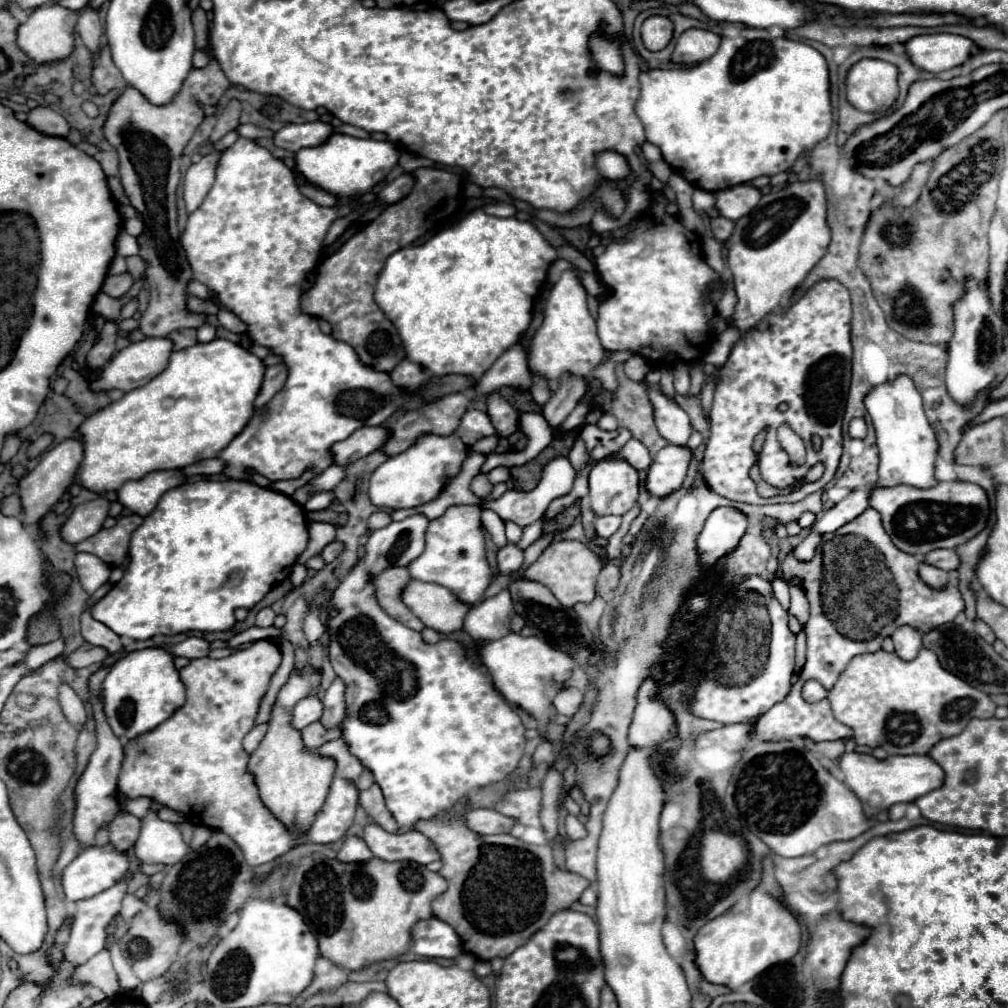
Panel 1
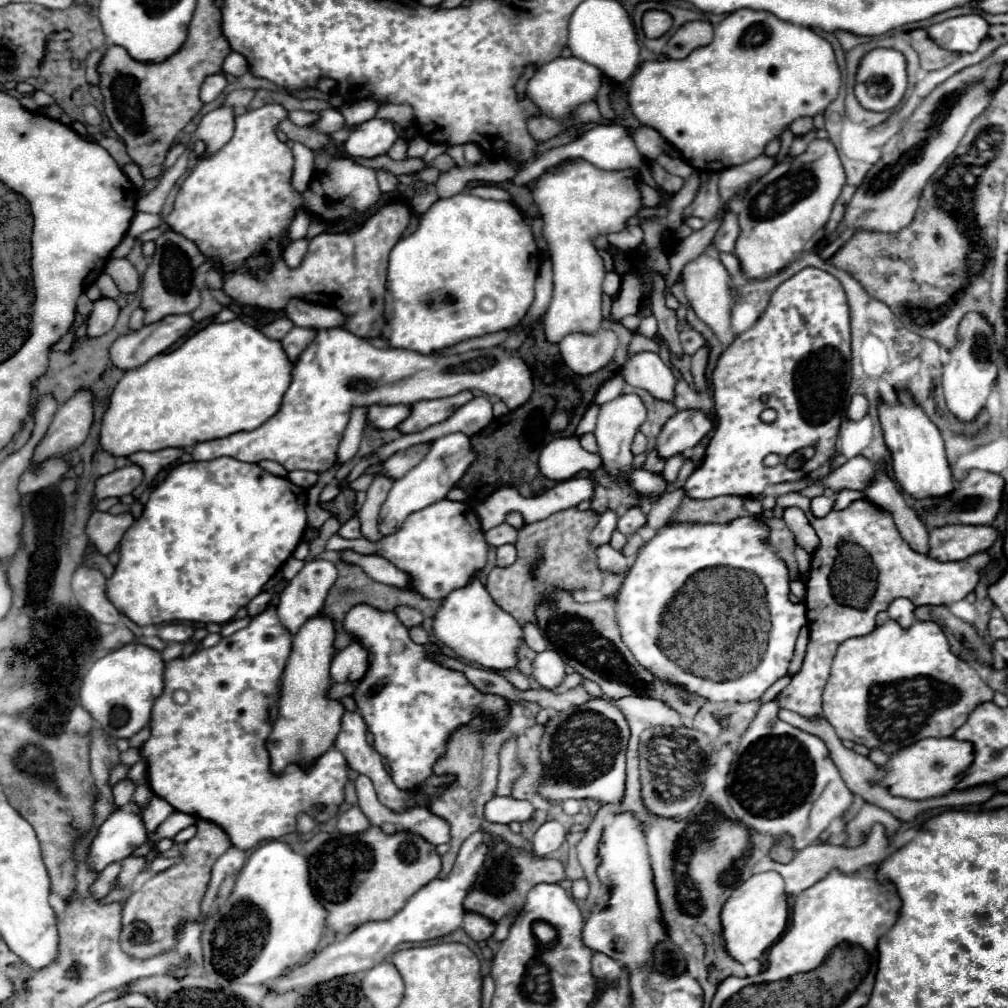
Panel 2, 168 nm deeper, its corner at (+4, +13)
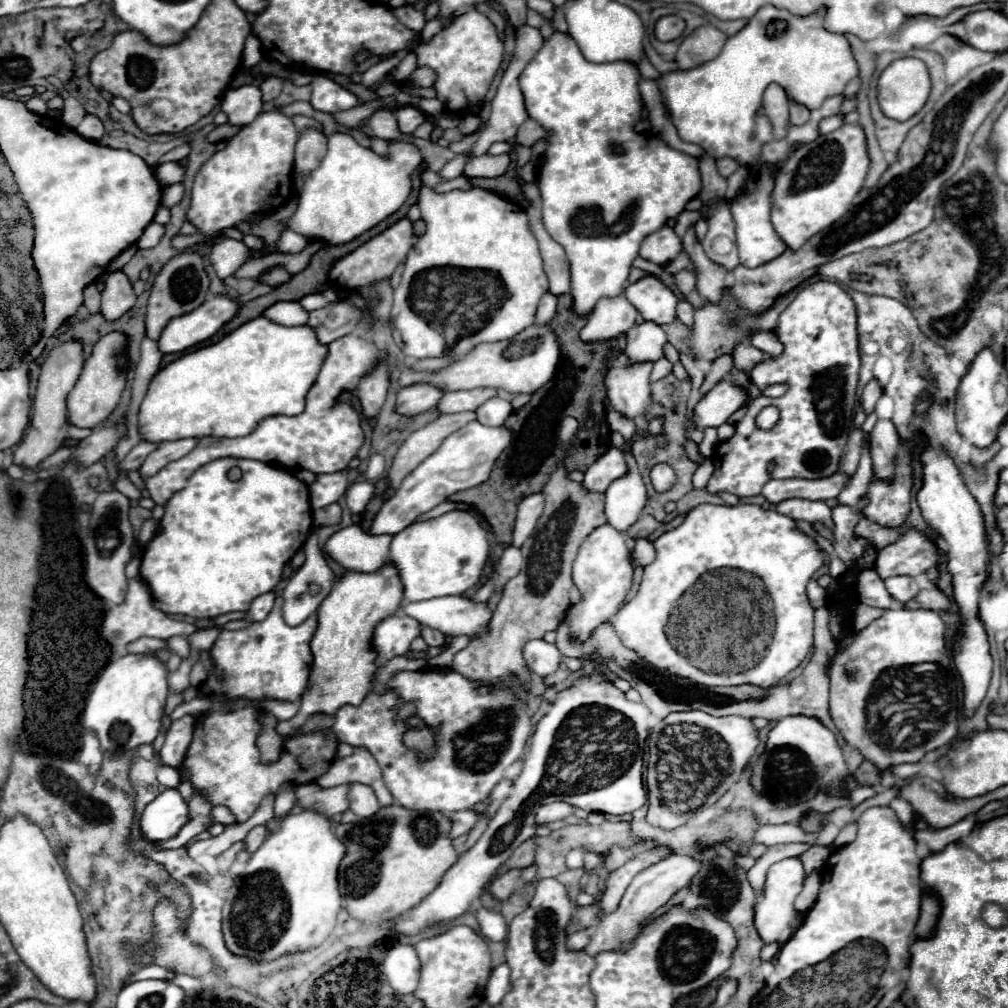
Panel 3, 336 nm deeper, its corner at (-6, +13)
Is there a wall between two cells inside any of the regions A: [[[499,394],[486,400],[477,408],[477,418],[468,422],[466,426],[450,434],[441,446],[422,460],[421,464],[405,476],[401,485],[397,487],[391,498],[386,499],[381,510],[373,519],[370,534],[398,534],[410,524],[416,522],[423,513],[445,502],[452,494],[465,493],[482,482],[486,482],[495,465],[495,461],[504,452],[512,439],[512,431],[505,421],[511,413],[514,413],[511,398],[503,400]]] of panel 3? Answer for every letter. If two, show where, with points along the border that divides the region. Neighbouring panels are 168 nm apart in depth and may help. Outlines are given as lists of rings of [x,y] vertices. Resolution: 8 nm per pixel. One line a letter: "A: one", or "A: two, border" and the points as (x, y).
A: two, border (476, 418), (485, 425), (503, 425)

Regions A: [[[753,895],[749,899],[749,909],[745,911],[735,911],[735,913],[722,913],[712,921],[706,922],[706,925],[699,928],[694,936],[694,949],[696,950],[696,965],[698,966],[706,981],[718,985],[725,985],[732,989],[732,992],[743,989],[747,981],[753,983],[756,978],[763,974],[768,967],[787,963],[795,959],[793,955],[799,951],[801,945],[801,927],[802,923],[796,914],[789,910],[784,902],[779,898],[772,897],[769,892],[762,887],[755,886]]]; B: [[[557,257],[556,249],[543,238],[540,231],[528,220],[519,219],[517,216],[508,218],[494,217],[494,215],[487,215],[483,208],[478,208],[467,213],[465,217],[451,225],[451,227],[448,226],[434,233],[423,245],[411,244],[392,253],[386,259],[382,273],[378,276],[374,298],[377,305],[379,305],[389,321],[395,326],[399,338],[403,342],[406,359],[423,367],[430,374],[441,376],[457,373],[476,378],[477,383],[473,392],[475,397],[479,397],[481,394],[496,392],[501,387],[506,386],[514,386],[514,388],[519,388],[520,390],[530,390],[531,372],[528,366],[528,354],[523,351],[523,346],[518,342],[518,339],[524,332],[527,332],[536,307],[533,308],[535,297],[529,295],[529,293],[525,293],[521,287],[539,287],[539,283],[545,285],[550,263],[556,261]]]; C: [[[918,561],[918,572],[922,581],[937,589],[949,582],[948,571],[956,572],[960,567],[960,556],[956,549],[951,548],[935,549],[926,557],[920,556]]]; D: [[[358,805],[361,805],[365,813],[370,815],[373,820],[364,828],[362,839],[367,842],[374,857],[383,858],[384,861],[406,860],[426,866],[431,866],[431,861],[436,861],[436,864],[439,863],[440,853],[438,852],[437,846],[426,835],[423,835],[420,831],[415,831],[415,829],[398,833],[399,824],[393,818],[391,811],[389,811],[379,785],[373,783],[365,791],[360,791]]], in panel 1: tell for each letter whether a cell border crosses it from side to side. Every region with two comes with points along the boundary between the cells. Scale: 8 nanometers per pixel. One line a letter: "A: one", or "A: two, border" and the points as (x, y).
A: one
B: two, border (517, 341), (507, 348), (477, 379)
C: two, border (925, 557), (931, 564), (947, 571)
D: two, border (373, 820), (389, 832), (397, 832)

